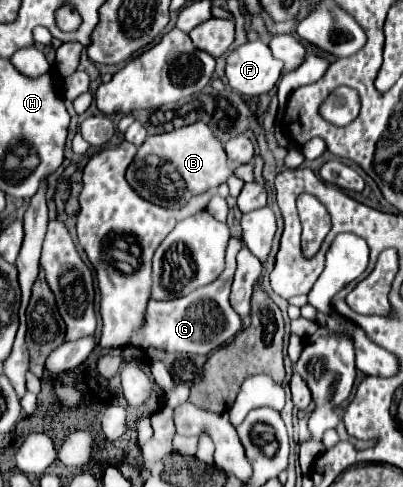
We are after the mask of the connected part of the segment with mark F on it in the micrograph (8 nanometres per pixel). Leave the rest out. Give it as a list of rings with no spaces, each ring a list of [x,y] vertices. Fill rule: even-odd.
[[[249,41],[227,57],[225,75],[229,85],[241,95],[259,97],[269,93],[281,79],[283,63],[271,55],[263,41]]]

